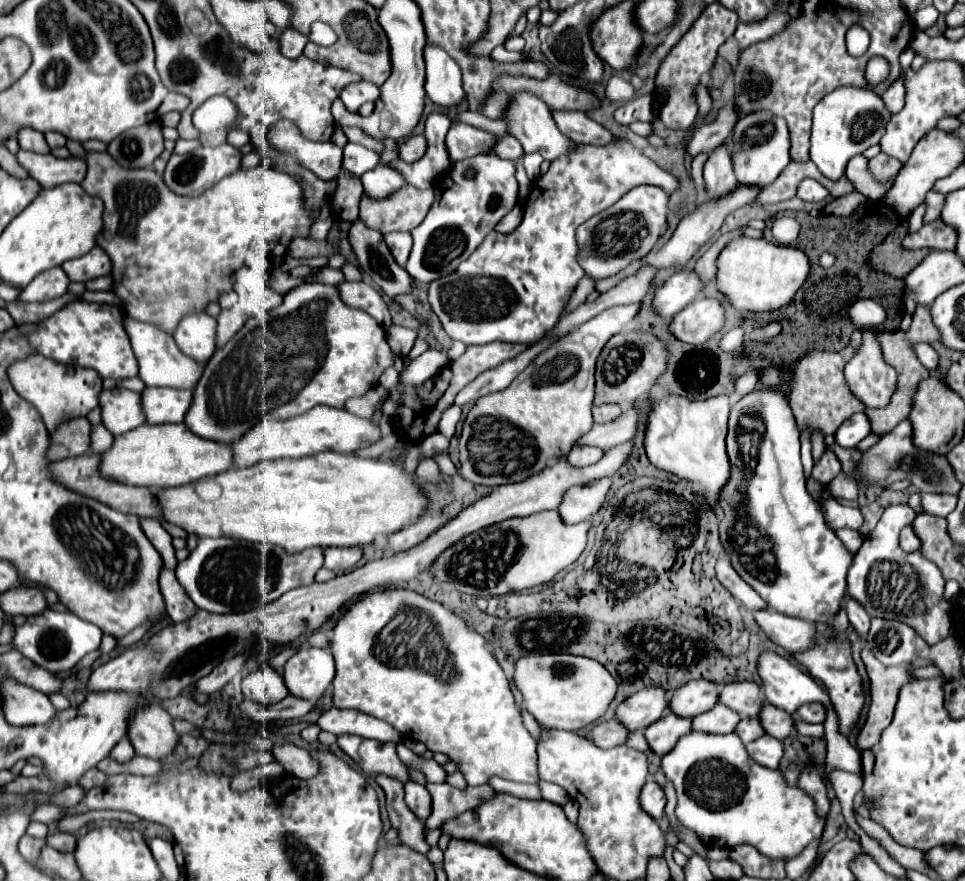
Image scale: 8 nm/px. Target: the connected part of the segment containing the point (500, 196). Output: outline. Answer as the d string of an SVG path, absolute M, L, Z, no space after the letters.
M494 154L472 156L468 160L460 160L450 166L448 174L436 186L436 200L428 210L424 222L410 232L414 238L414 246L412 246L412 254L408 258L406 270L416 282L430 284L442 276L452 274L460 266L460 262L464 262L484 242L484 238L494 230L494 226L516 206L518 182L514 172L516 168L512 160L502 160Z

